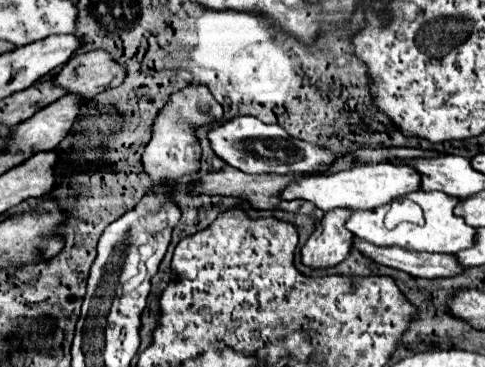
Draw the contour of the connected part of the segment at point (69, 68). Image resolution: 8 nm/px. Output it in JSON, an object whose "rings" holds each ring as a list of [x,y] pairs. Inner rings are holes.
{"rings":[[[94,50],[74,54],[52,78],[52,82],[68,94],[78,94],[84,102],[88,102],[98,92],[112,86],[120,86],[122,78],[124,68],[112,62],[112,58],[106,52]]]}

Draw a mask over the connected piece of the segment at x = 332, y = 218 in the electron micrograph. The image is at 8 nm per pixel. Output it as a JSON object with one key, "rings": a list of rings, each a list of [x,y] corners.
{"rings":[[[336,208],[324,214],[308,242],[302,246],[302,262],[306,266],[330,268],[348,256],[354,234],[346,230],[344,224],[350,214],[352,210],[348,208]]]}

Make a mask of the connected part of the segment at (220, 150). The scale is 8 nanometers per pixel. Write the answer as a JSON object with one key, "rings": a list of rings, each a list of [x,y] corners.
{"rings":[[[238,116],[230,122],[210,130],[208,134],[212,150],[226,160],[230,166],[240,168],[248,174],[264,174],[264,172],[276,172],[276,174],[296,174],[296,172],[314,172],[322,170],[332,164],[334,158],[340,158],[344,154],[334,154],[326,148],[312,146],[304,140],[290,138],[286,130],[282,130],[276,124],[264,124],[254,116]]]}

